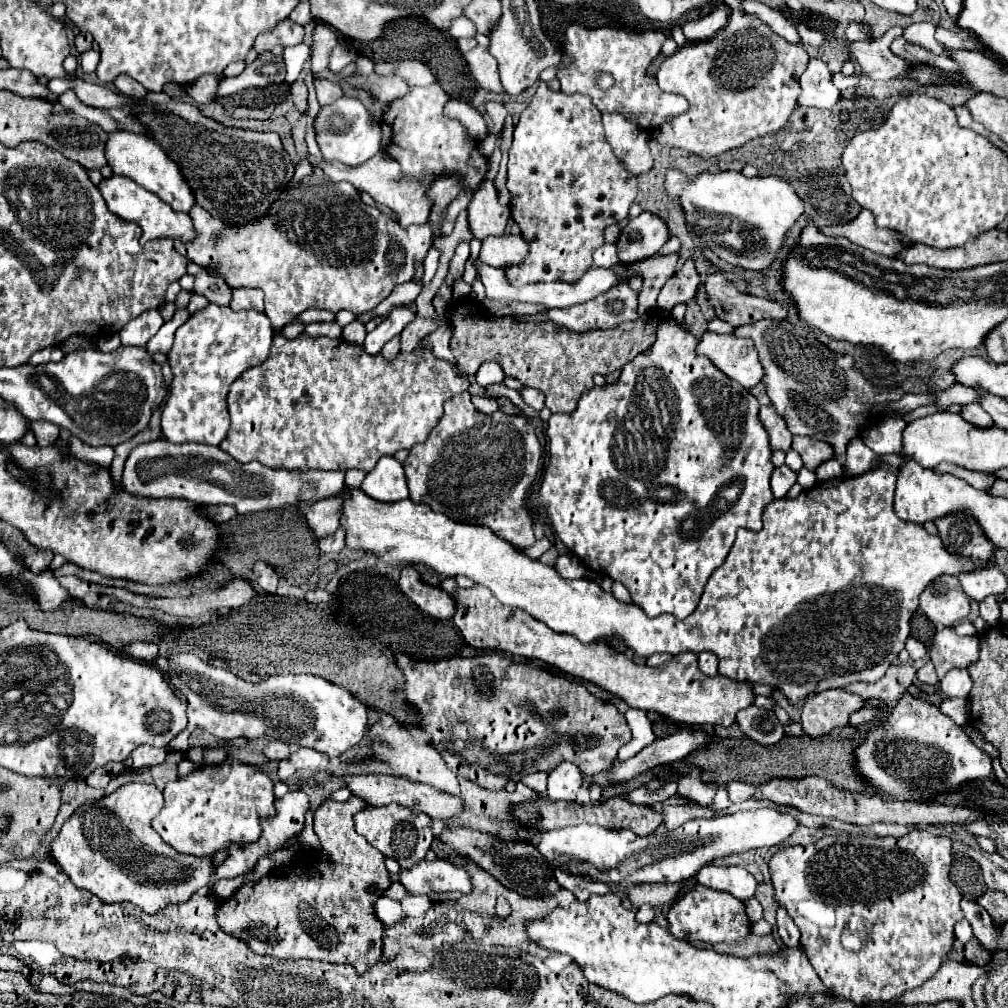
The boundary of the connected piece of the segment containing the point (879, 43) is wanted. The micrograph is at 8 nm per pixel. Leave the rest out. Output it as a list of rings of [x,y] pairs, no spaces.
[[[894,26],[890,28],[882,38],[872,40],[872,42],[846,42],[850,56],[854,60],[858,60],[858,64],[862,66],[862,72],[870,78],[878,78],[878,80],[890,80],[890,78],[908,78],[910,72],[910,62],[902,60],[898,56],[894,56],[890,52],[890,42],[898,36],[902,36],[904,28]]]

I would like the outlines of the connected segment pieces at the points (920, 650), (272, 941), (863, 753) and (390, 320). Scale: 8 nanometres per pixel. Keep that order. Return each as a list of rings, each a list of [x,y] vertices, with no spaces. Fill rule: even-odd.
[[[908,636],[908,640],[906,640],[906,650],[908,650],[912,660],[918,660],[918,658],[922,658],[926,654],[926,646],[920,640],[912,638],[912,636]]]
[[[326,796],[314,814],[314,832],[320,840],[320,848],[302,848],[302,864],[290,866],[288,872],[268,872],[258,882],[246,878],[244,884],[228,900],[222,900],[218,904],[216,920],[220,930],[246,942],[256,954],[274,956],[280,960],[312,958],[334,964],[350,964],[358,972],[366,972],[372,964],[376,964],[382,956],[384,924],[378,920],[374,906],[376,900],[384,896],[384,892],[390,888],[392,880],[384,864],[386,856],[378,852],[374,846],[370,846],[368,840],[356,834],[354,830],[352,816],[368,808],[366,804],[368,802],[360,796],[350,796],[346,802],[336,802],[330,796]],[[296,868],[304,870],[306,874],[298,876]]]
[[[908,692],[896,702],[886,724],[868,732],[864,742],[856,748],[856,768],[878,790],[878,796],[882,796],[884,800],[928,800],[932,796],[938,796],[938,792],[958,790],[962,784],[970,780],[982,780],[986,776],[992,778],[990,756],[984,750],[980,750],[960,726],[956,726],[948,716],[944,716],[938,706],[932,706],[930,702],[916,698]]]
[[[398,306],[398,308],[390,310],[390,314],[366,336],[366,340],[364,340],[366,352],[378,354],[382,350],[382,346],[390,338],[394,338],[396,334],[400,334],[404,330],[404,326],[414,320],[414,316],[416,314],[410,308],[406,308],[406,306]]]

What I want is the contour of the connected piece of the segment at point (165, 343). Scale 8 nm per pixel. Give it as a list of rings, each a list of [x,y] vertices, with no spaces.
[[[184,308],[184,310],[176,310],[174,318],[164,322],[162,328],[148,340],[146,344],[146,350],[150,354],[156,354],[156,352],[168,352],[172,348],[172,342],[174,342],[174,332],[186,322],[186,318],[190,318],[190,312]]]

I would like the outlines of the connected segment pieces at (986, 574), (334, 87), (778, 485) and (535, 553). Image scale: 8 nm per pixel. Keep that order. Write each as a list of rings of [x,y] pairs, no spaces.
[[[994,564],[982,570],[974,570],[968,574],[958,576],[960,584],[966,592],[968,598],[972,600],[984,600],[986,596],[1002,596],[1006,590],[1006,576],[1002,576],[1000,568],[996,568]]]
[[[314,80],[316,86],[316,94],[318,94],[318,102],[324,104],[332,104],[334,100],[338,100],[342,96],[342,88],[340,84],[328,82],[328,80]]]
[[[786,464],[774,468],[774,474],[772,474],[774,498],[784,498],[786,492],[794,486],[794,482],[796,482],[796,472],[790,470]]]
[[[542,538],[542,540],[536,540],[536,544],[524,548],[524,554],[530,556],[530,558],[538,558],[538,556],[542,556],[550,546],[552,546],[552,542],[550,542],[548,538]]]

